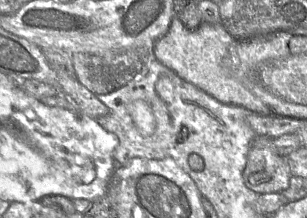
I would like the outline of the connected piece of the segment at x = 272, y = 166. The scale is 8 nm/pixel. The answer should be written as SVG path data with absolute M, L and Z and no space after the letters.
M256 135L243 171L245 185L258 194L282 192L291 177L287 158L276 153L272 138Z

